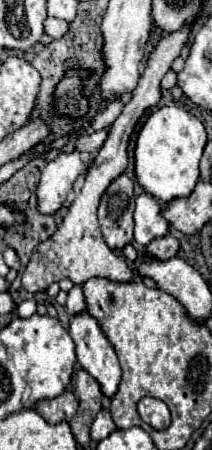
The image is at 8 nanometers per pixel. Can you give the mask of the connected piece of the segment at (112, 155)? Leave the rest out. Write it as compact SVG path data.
M184 25L182 29L164 35L158 41L156 49L150 53L148 63L146 63L146 67L142 71L142 77L140 77L136 89L132 91L132 99L124 105L122 113L112 123L102 149L98 151L94 163L90 165L90 169L86 173L84 187L80 191L80 195L70 205L68 215L60 223L58 231L48 241L40 243L36 247L36 251L32 253L30 263L28 263L28 267L26 267L24 275L22 275L22 287L26 291L30 291L30 293L44 291L50 283L56 283L56 281L60 281L64 277L68 277L76 285L84 285L92 277L104 277L104 279L118 281L118 283L130 283L130 281L134 281L134 271L128 267L126 259L120 257L120 255L116 255L104 243L102 233L100 233L100 225L98 225L98 217L96 217L96 209L98 209L100 197L106 191L106 187L110 185L110 181L116 179L126 169L126 165L128 165L130 135L134 133L134 129L136 129L140 117L144 115L144 111L158 105L158 101L160 101L160 81L166 75L166 71L170 69L172 61L180 55L180 51L186 45L192 29L194 29L194 25Z

